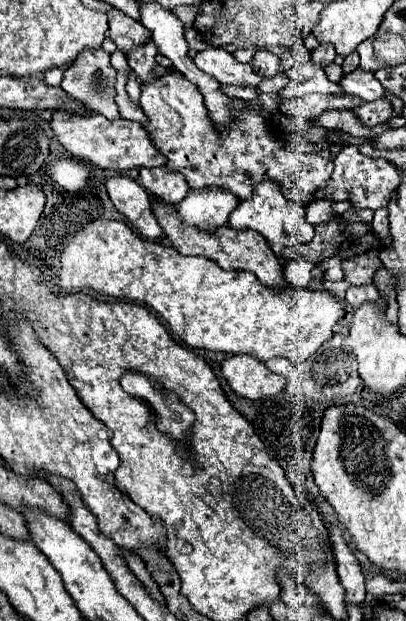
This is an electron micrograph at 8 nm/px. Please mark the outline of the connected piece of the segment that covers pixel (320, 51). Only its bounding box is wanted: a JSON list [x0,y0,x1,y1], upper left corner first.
[311,45,335,67]

